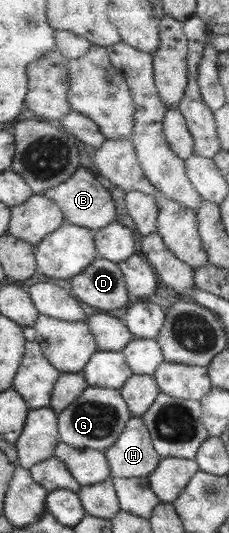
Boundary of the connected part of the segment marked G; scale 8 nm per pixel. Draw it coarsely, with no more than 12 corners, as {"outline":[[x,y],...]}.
{"outline":[[89,387],[59,414],[61,440],[105,451],[134,418],[120,389]]}

